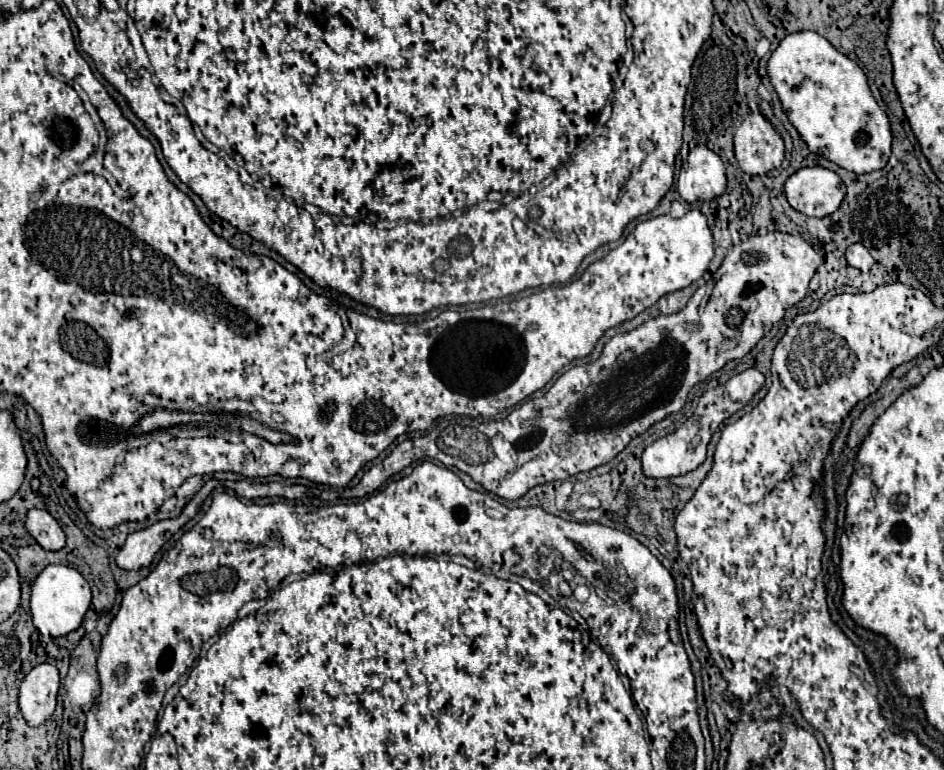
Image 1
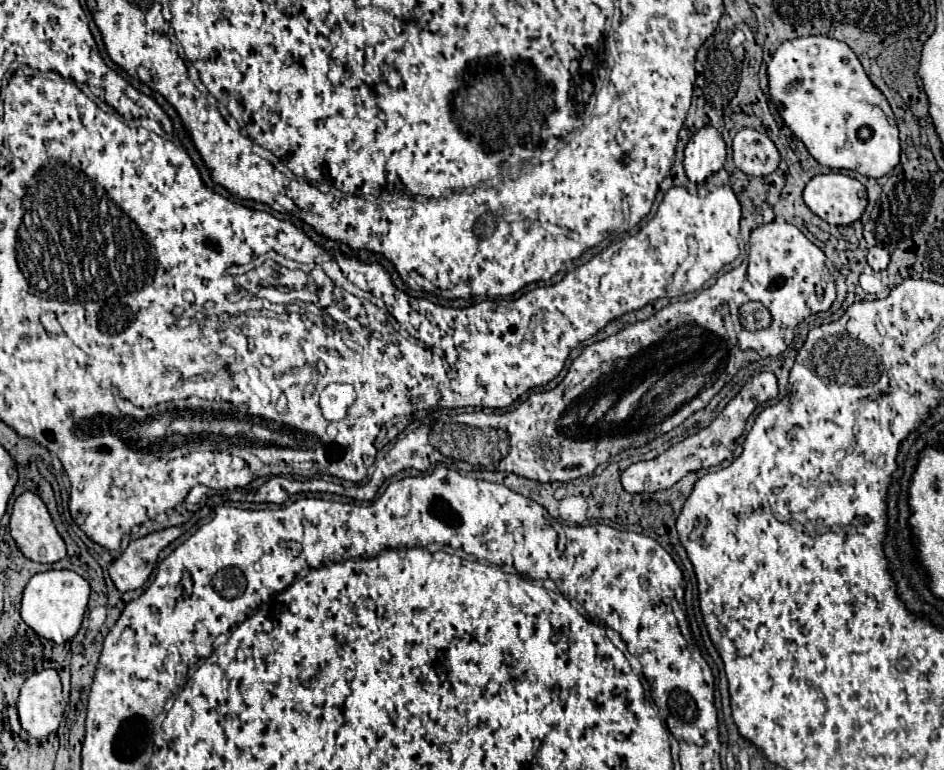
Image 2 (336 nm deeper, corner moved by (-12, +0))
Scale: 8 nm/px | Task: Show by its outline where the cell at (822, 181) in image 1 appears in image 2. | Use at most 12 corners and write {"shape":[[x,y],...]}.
{"shape":[[816,175],[804,201],[830,225],[858,221],[866,187],[848,175]]}

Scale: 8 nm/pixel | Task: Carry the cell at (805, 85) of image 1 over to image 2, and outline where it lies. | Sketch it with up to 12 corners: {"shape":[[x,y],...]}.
{"shape":[[784,41],[782,121],[822,167],[884,177],[894,113],[846,43]]}

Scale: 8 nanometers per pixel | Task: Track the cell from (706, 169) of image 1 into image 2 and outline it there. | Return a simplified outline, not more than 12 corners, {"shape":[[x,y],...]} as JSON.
{"shape":[[712,125],[690,137],[684,169],[692,183],[724,167],[726,143]]}

